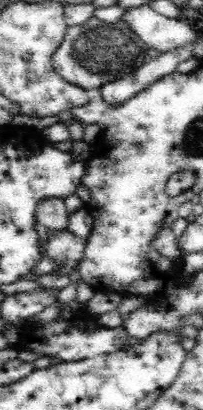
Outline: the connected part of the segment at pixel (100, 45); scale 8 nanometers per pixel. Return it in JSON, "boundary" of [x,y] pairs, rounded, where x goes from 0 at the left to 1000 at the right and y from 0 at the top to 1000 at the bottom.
{"boundary":[[[453,41],[429,61],[330,66],[305,105],[256,134],[256,159],[300,190],[433,222],[631,183],[724,141],[724,117],[606,51],[522,59]]]}

